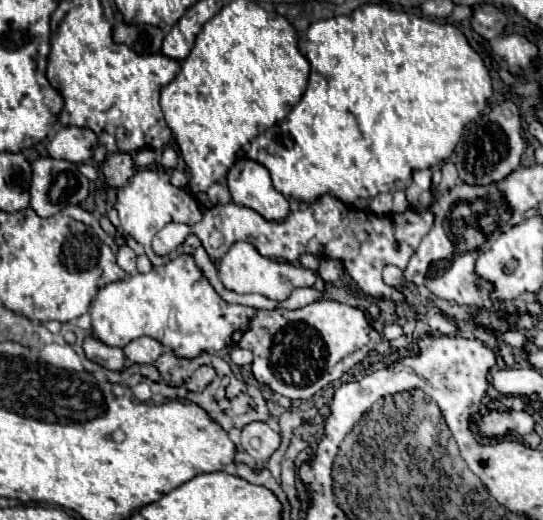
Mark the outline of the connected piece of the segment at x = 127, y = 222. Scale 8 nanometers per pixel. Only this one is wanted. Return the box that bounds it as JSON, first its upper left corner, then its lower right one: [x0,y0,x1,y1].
[116,169,202,265]

